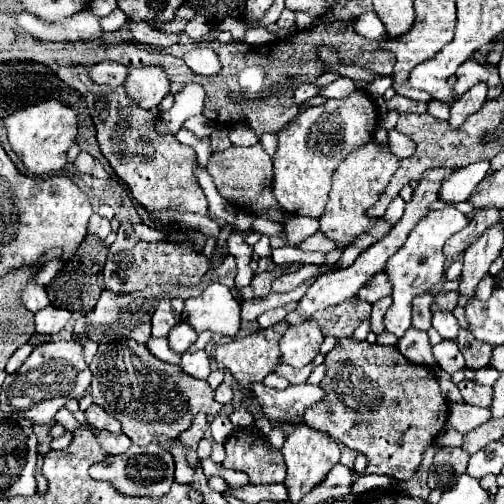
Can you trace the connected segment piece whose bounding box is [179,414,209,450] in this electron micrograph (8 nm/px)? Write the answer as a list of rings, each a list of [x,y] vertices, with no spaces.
[[[199,414],[199,416],[195,416],[195,420],[191,422],[191,426],[189,426],[185,432],[179,434],[179,438],[181,438],[187,446],[191,446],[193,450],[197,450],[197,442],[205,436],[205,430],[207,430],[207,428],[209,428],[207,416],[205,416],[205,414]]]

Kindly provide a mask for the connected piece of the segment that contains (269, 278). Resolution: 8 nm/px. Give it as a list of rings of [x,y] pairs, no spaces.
[[[263,272],[263,274],[255,274],[251,280],[251,288],[255,292],[255,296],[265,296],[271,292],[271,282],[279,276],[279,272]]]

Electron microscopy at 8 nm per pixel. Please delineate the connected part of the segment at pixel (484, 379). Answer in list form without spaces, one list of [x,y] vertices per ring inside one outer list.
[[[489,366],[475,370],[475,376],[473,376],[473,380],[475,380],[477,384],[483,384],[483,386],[493,386],[493,382],[495,382],[497,378],[499,378],[499,372],[493,370],[493,368],[489,368]]]

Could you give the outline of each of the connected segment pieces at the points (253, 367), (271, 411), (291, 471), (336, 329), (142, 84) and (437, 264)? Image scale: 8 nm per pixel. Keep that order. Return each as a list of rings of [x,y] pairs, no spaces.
[[[279,322],[267,330],[255,330],[245,338],[235,338],[231,342],[219,344],[215,348],[215,360],[223,364],[237,378],[241,388],[249,388],[249,384],[253,382],[263,382],[263,378],[271,374],[279,364],[279,340],[287,328],[289,328],[287,322]]]
[[[263,384],[251,386],[253,396],[263,406],[263,412],[269,420],[289,424],[293,418],[303,416],[303,410],[307,406],[313,406],[317,400],[325,396],[323,388],[311,386],[311,384],[299,384],[299,386],[287,386],[285,390],[267,388]]]
[[[305,422],[293,426],[281,452],[283,452],[285,464],[287,464],[285,486],[289,488],[289,502],[299,502],[313,486],[323,482],[327,472],[339,462],[339,444],[327,432],[315,430]]]
[[[353,296],[335,306],[317,310],[309,320],[315,320],[319,328],[323,328],[323,336],[343,338],[351,336],[355,328],[369,316],[371,316],[371,304]]]
[[[159,66],[147,68],[131,68],[125,88],[127,94],[141,106],[141,108],[155,108],[165,94],[169,94],[169,76]]]
[[[447,206],[443,210],[431,210],[409,234],[407,242],[391,256],[385,266],[387,276],[393,284],[393,304],[385,314],[385,328],[395,334],[403,336],[411,328],[411,302],[419,294],[431,292],[445,276],[445,258],[443,258],[443,244],[453,236],[457,230],[467,226],[469,218],[461,214],[455,206]]]

